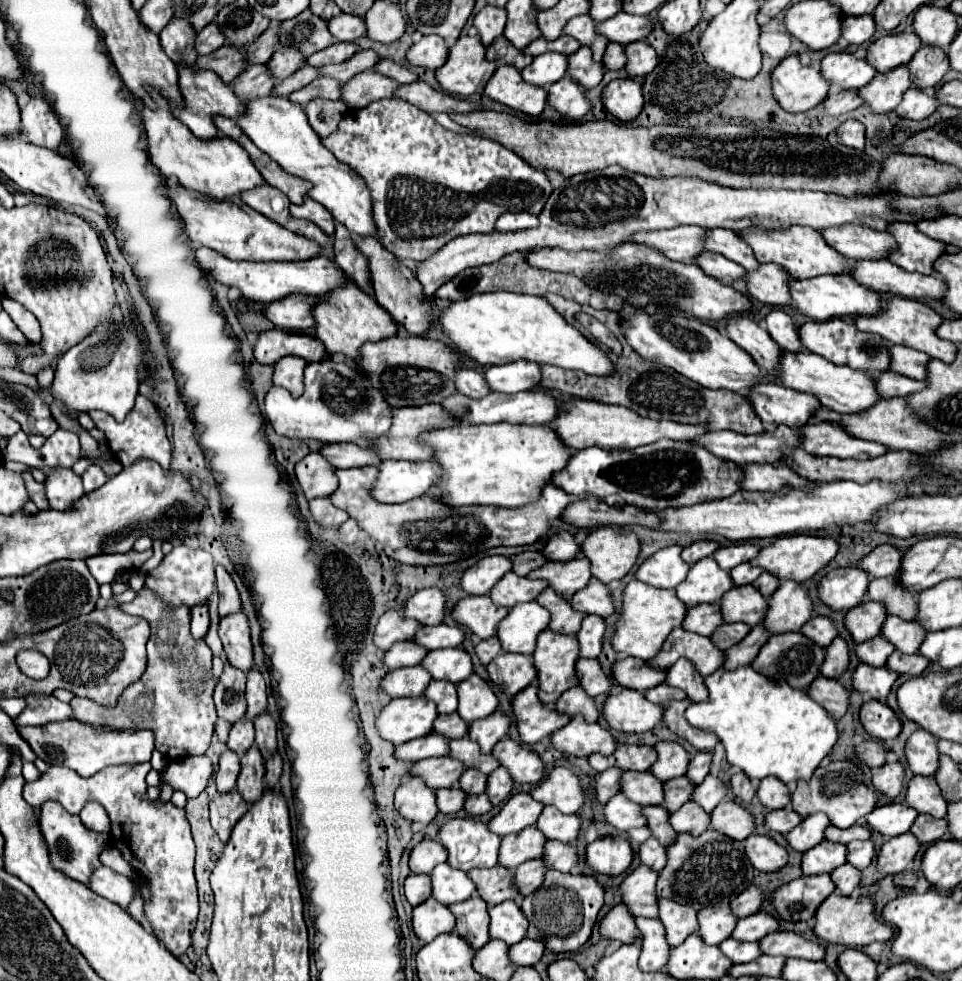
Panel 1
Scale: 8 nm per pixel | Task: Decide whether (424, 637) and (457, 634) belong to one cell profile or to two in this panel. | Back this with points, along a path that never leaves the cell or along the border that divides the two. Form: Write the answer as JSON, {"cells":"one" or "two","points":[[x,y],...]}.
{"cells":"one","points":[[440,633]]}

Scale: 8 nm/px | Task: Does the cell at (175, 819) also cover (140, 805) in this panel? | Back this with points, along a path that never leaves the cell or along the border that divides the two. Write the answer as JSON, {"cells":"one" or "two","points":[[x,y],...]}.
{"cells":"one","points":[[177,825]]}

